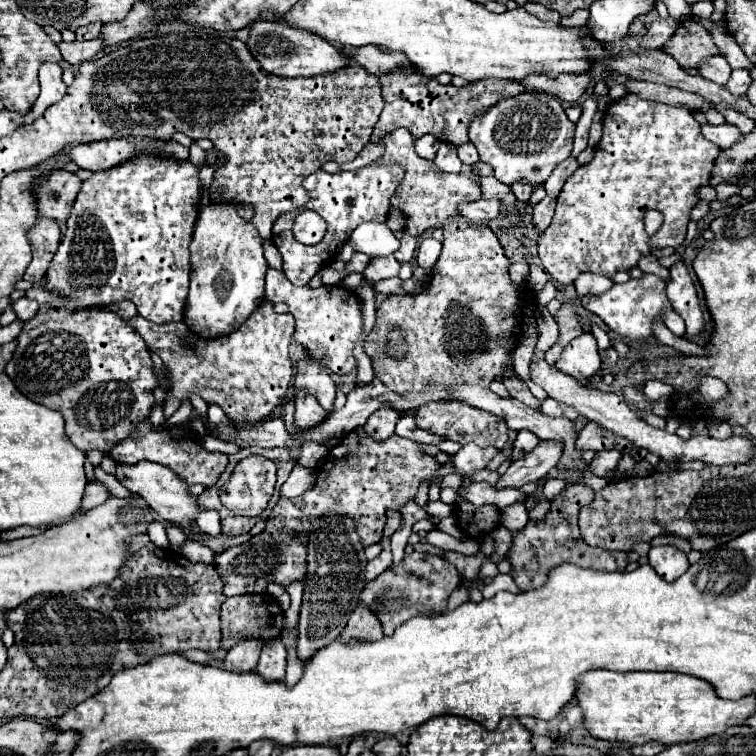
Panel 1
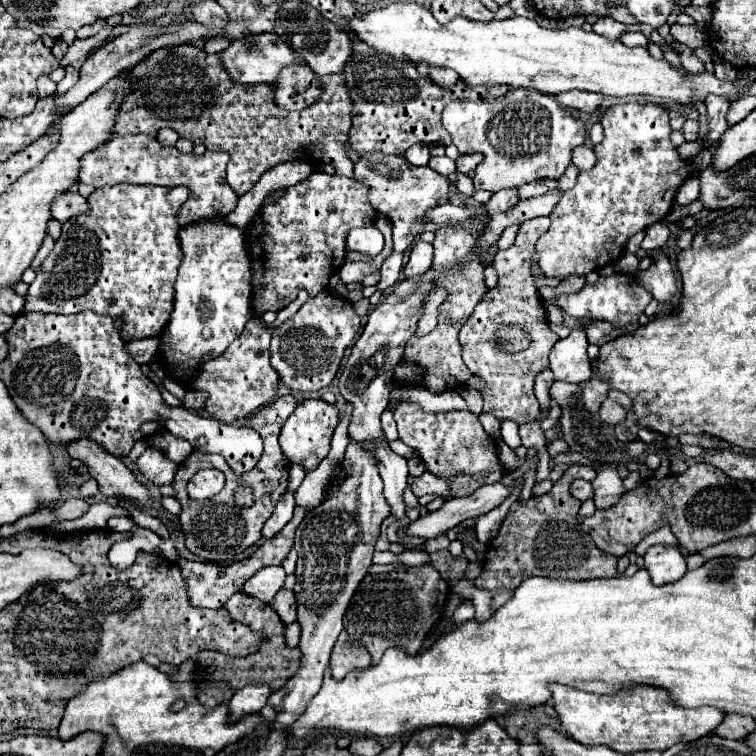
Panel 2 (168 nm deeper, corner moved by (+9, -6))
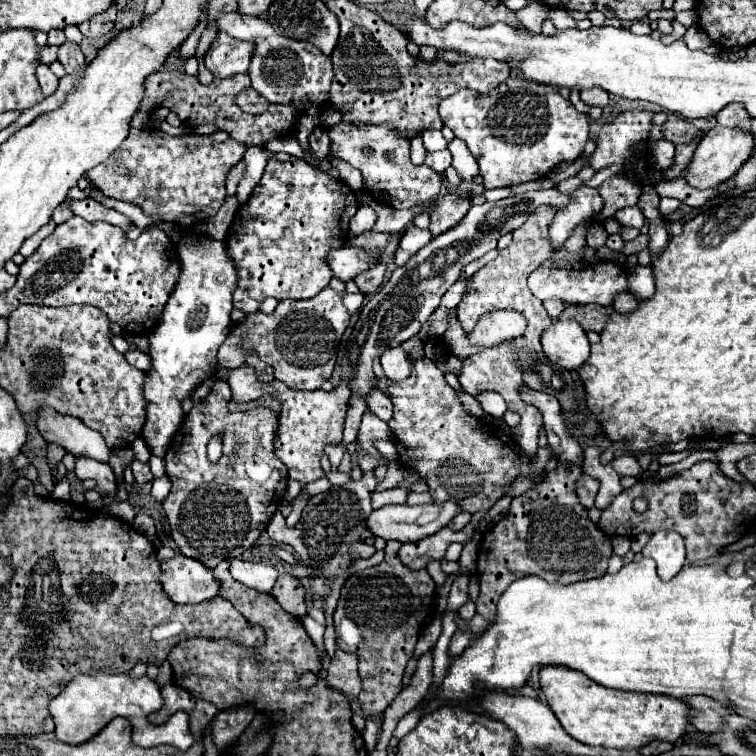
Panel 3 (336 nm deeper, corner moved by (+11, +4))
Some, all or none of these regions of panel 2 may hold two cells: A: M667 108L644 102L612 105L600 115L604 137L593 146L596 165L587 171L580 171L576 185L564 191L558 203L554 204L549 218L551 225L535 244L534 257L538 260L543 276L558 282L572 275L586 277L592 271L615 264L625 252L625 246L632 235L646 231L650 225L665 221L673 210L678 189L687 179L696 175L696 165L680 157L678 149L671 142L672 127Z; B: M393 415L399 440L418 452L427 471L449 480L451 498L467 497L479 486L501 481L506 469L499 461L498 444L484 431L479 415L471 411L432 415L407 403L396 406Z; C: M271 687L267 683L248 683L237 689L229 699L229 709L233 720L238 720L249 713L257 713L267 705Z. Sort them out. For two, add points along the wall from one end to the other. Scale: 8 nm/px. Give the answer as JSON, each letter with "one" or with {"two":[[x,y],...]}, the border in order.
{"A":"one","B":"one","C":"one"}

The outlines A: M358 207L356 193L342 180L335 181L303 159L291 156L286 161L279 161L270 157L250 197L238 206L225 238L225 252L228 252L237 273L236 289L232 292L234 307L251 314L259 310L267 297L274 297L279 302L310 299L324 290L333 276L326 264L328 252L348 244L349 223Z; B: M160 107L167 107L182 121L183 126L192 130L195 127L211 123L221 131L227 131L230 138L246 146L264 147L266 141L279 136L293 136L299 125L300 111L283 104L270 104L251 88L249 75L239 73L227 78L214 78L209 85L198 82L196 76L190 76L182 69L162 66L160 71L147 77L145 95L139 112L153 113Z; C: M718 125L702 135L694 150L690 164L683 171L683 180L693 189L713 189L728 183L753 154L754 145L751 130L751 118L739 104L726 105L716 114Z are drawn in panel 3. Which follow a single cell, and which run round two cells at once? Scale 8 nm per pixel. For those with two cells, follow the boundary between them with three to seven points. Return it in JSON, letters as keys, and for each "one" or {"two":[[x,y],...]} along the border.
{"A":"one","B":{"two":[[250,88],[242,89],[233,99],[244,112],[256,115],[271,104]]},"C":{"two":[[718,124],[734,127],[749,131]]}}

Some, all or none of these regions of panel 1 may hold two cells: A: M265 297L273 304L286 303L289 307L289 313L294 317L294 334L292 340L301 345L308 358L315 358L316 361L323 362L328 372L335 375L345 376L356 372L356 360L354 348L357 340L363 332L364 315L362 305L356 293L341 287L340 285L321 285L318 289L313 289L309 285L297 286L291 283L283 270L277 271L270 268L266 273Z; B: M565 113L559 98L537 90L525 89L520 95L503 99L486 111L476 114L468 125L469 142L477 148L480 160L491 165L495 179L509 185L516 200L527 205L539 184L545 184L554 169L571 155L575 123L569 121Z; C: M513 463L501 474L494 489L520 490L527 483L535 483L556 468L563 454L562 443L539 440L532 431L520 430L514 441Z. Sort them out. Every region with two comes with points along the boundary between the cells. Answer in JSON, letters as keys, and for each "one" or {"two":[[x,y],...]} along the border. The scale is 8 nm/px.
{"A":"one","B":{"two":[[538,184],[519,179],[510,186]]},"C":{"two":[[540,440],[528,452],[513,460]]}}

